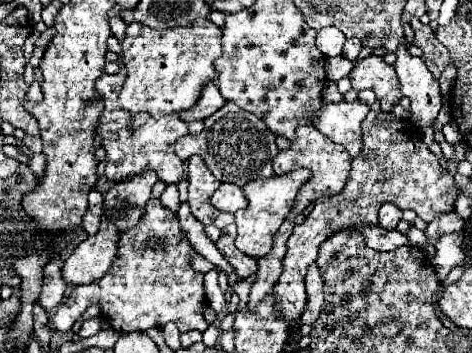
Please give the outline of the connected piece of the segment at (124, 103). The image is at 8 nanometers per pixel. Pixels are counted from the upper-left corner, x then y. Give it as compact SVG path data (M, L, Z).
M197 20L187 28L153 30L143 24L129 24L125 38L121 40L121 58L127 68L125 84L119 92L121 108L133 117L147 112L153 120L175 110L187 110L201 94L203 84L215 80L217 70L213 62L223 54L221 28L209 20Z

